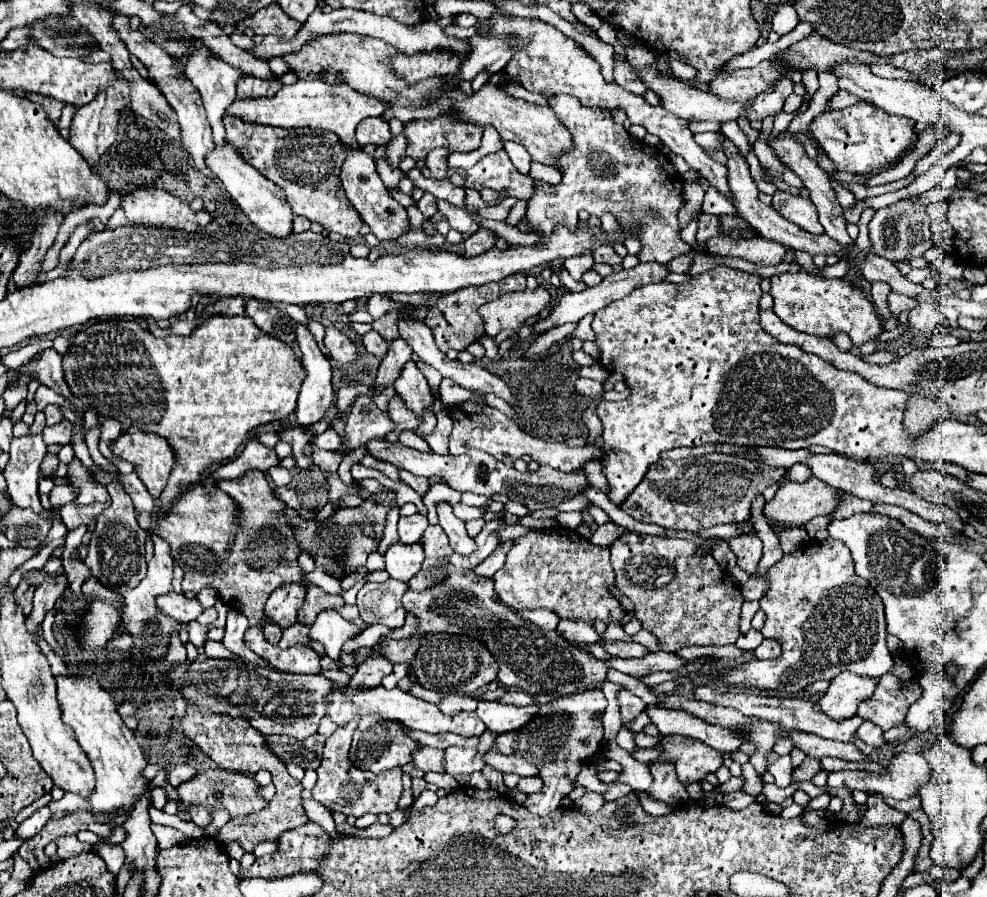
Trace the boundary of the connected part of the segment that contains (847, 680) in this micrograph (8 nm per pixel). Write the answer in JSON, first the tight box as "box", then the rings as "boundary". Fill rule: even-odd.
{"box":[816,671,878,719],"boundary":[[[842,671],[836,679],[830,681],[826,695],[822,695],[816,705],[834,719],[854,717],[858,703],[868,699],[870,693],[874,693],[876,685],[878,679],[874,677],[862,677],[850,671]]]}

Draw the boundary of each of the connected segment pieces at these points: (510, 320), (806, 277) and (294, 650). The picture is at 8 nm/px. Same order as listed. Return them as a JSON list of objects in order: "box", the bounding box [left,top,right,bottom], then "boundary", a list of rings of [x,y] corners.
[{"box":[478,287,550,337],"boundary":[[[536,287],[500,295],[498,299],[484,303],[478,309],[478,313],[484,321],[486,335],[496,337],[502,329],[518,331],[528,317],[538,315],[548,305],[550,305],[550,293],[544,287]]]},{"box":[770,269,884,347],"boundary":[[[800,269],[798,273],[780,273],[770,277],[770,285],[772,285],[770,295],[774,297],[772,311],[796,331],[826,339],[832,339],[836,333],[846,333],[856,347],[874,341],[884,331],[874,305],[864,297],[864,293],[854,283],[846,279],[814,277]]]},{"box":[244,629,320,673],"boundary":[[[248,629],[244,635],[244,643],[258,657],[266,659],[270,667],[288,673],[320,673],[320,655],[306,645],[294,645],[282,651],[278,645],[270,645],[264,641],[260,629]]]}]

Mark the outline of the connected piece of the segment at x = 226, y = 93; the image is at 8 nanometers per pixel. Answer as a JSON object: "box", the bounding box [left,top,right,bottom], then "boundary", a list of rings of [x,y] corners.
{"box":[186,41,242,141],"boundary":[[[198,41],[198,57],[186,63],[186,77],[198,87],[204,107],[208,111],[208,121],[214,131],[214,141],[226,141],[224,131],[224,111],[230,101],[236,97],[236,81],[242,77],[238,67],[228,65],[226,61],[210,61],[210,57],[202,57],[202,41]]]}

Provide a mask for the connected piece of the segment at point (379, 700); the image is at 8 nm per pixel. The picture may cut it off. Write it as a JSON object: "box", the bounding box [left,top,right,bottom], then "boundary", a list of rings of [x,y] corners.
{"box":[326,685,486,737],"boundary":[[[338,685],[330,695],[328,695],[328,707],[326,707],[326,715],[338,725],[344,727],[350,721],[362,717],[362,715],[370,715],[370,713],[380,713],[384,717],[402,721],[408,729],[418,729],[418,731],[426,731],[426,733],[456,733],[462,737],[478,737],[486,731],[482,719],[478,719],[476,713],[458,713],[458,715],[444,715],[436,705],[426,703],[422,699],[412,697],[410,693],[404,693],[400,689],[384,689],[380,687],[372,687],[372,689],[360,689],[356,695],[344,695],[346,685]]]}

